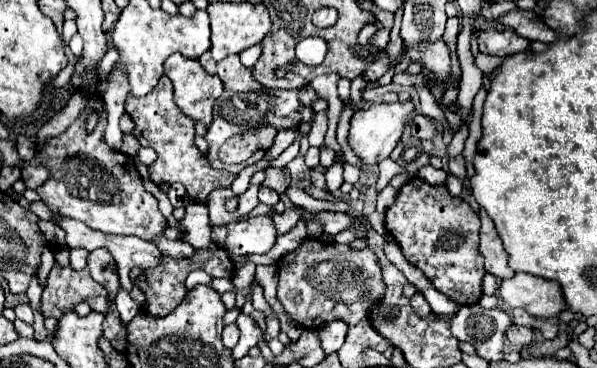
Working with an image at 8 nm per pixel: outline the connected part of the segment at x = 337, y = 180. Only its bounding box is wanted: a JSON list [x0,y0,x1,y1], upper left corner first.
[326,158,344,192]

